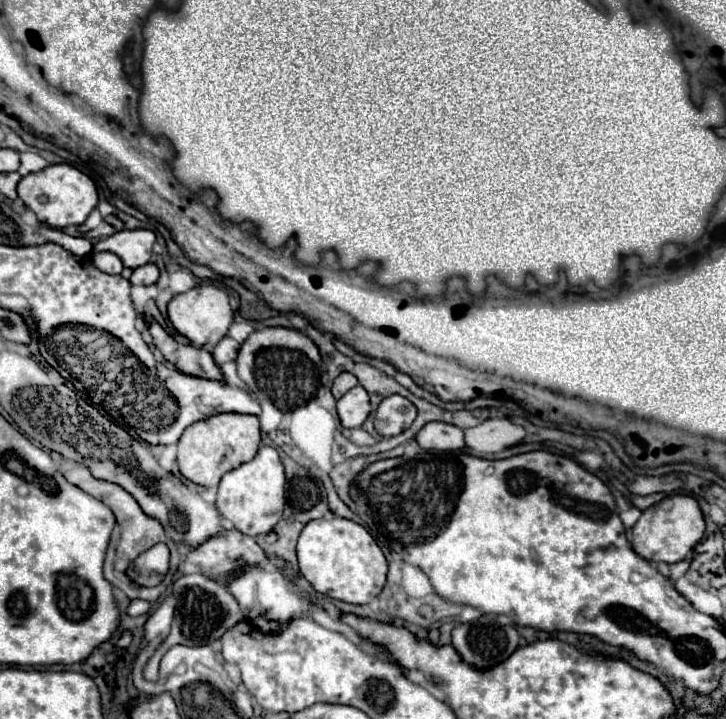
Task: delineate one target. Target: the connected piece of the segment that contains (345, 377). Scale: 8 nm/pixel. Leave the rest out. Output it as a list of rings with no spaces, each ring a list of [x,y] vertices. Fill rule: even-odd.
[[[341,372],[337,378],[335,378],[335,382],[333,382],[333,396],[335,396],[335,400],[339,400],[345,392],[349,392],[353,386],[357,386],[359,382],[357,382],[357,378],[353,376],[353,374],[349,374],[349,372]]]

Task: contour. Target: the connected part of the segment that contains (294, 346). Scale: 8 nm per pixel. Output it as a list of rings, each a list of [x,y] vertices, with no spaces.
[[[263,328],[249,334],[237,356],[237,374],[259,400],[269,400],[281,412],[295,410],[315,398],[321,374],[321,354],[315,342],[299,330]]]

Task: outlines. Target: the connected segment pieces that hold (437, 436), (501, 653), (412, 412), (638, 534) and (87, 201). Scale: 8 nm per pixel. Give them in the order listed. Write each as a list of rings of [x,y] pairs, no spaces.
[[[447,422],[425,424],[417,432],[415,440],[423,450],[459,450],[465,446],[463,430]]]
[[[483,616],[479,622],[465,622],[453,628],[453,646],[461,658],[477,668],[489,668],[519,646],[519,634],[513,624],[499,622],[497,616]]]
[[[393,394],[385,398],[375,414],[375,430],[381,436],[397,436],[411,426],[417,416],[417,408],[403,396]]]
[[[675,494],[659,504],[653,504],[641,514],[641,518],[631,530],[633,536],[631,546],[639,556],[643,556],[649,562],[673,564],[687,556],[687,552],[703,538],[703,532],[705,532],[705,520],[697,500],[693,496]]]
[[[53,164],[39,172],[23,176],[19,180],[17,192],[23,204],[37,214],[39,222],[51,228],[67,228],[71,224],[79,226],[97,206],[97,188],[93,180],[69,164]]]

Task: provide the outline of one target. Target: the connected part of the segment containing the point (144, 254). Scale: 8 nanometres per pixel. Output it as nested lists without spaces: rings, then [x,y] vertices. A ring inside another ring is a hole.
[[[121,230],[93,244],[93,252],[113,252],[123,266],[139,268],[149,262],[153,254],[155,234],[151,230]]]

